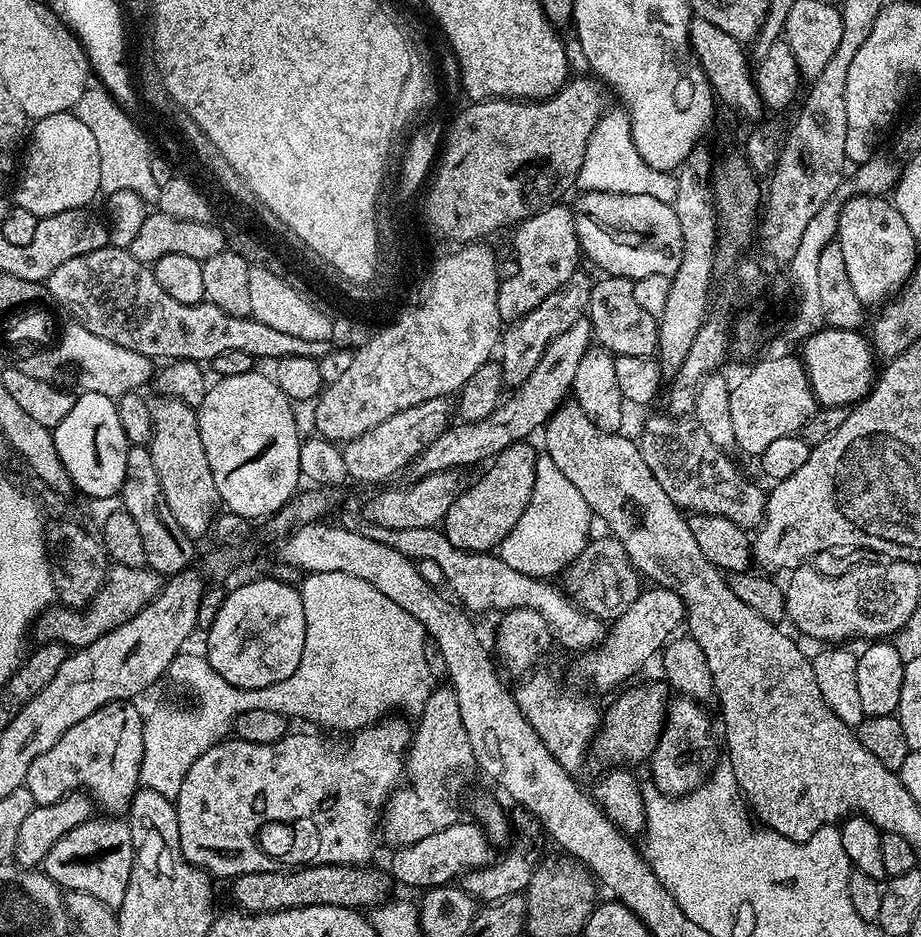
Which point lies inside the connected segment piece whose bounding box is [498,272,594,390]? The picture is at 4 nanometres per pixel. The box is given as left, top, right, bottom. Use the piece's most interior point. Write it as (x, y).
(522, 346)

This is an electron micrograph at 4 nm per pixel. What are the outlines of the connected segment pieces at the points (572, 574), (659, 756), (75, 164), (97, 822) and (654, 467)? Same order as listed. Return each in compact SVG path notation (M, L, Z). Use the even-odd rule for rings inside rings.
M604 534L601 540L596 540L596 538L589 539L588 545L586 545L585 548L576 555L576 559L564 569L562 579L564 579L564 583L562 583L564 592L566 592L580 608L605 622L614 621L622 614L626 614L626 610L630 610L634 598L638 598L638 594L642 590L642 577L640 573L637 572L633 566L632 559L626 554L622 542L618 542L611 534Z
M673 699L664 718L664 732L651 754L652 780L659 791L669 796L684 796L692 792L710 775L713 760L707 744L708 716L700 708L703 707L695 700Z
M59 112L35 121L30 128L30 138L31 134L24 173L14 184L15 207L30 210L30 214L39 217L62 214L62 210L88 208L101 191L98 144L93 131L72 112Z
M100 814L82 822L82 826L74 826L70 834L62 834L62 838L50 846L42 871L61 889L90 894L98 898L98 902L118 910L122 906L122 898L126 898L126 886L130 886L133 866L134 842L127 819Z
M652 416L638 435L638 443L646 466L650 466L650 474L658 478L658 486L685 513L730 518L730 522L745 530L755 530L764 521L768 501L765 489L740 476L735 462L728 460L729 453L710 440L695 418Z

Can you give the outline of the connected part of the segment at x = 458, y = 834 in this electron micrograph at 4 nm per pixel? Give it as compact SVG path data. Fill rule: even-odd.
M457 822L450 825L446 830L438 830L438 834L430 834L422 838L422 842L406 844L395 849L392 856L391 877L400 884L409 884L412 888L427 890L448 886L459 872L467 868L477 870L486 867L494 860L492 848L493 841L489 840L488 833L484 831L479 823L464 824Z

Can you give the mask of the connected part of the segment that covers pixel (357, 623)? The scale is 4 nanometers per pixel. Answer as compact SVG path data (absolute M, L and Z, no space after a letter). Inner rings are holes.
M309 572L299 581L298 591L302 598L302 610L306 614L306 646L302 646L302 662L298 662L298 670L294 670L290 678L265 688L239 688L230 686L222 674L213 670L207 655L200 653L199 656L196 652L185 650L177 654L174 662L170 662L167 679L172 679L178 687L185 688L192 695L192 705L187 708L184 704L164 704L145 715L140 767L143 787L175 798L178 790L182 790L186 770L190 770L197 758L210 750L210 746L225 739L234 721L250 710L274 710L289 718L297 716L300 720L309 720L324 728L337 728L340 732L355 734L397 710L419 714L424 709L434 691L432 668L428 665L428 652L424 649L426 633L405 608L398 606L398 602L390 602L390 598L374 590L370 582L362 582L362 578L354 578L345 572Z

